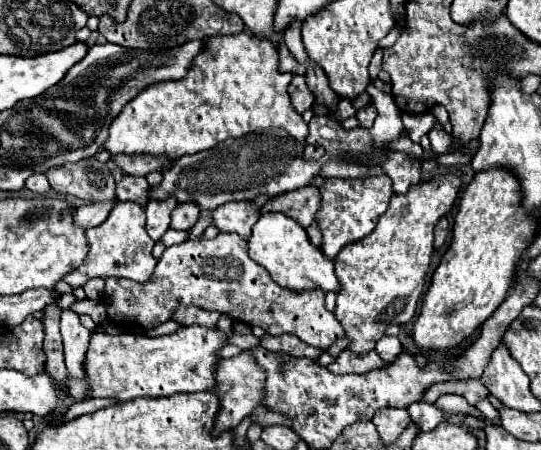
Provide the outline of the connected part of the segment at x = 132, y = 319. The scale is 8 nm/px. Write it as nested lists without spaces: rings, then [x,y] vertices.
[[[220,232],[214,240],[200,236],[200,238],[186,240],[182,244],[166,248],[162,258],[158,260],[152,280],[148,280],[144,284],[130,282],[126,278],[106,278],[102,302],[106,304],[108,320],[112,318],[112,322],[118,326],[136,326],[138,324],[142,328],[156,328],[170,318],[170,314],[176,310],[176,306],[198,306],[204,310],[226,312],[234,320],[240,320],[248,326],[262,326],[268,334],[274,334],[274,336],[294,334],[302,342],[322,348],[322,350],[328,350],[338,338],[344,338],[342,324],[324,306],[322,290],[290,292],[290,290],[282,290],[280,286],[274,286],[274,280],[266,274],[266,270],[262,270],[248,256],[248,242],[244,238],[238,238],[236,234],[226,234],[226,232]]]

